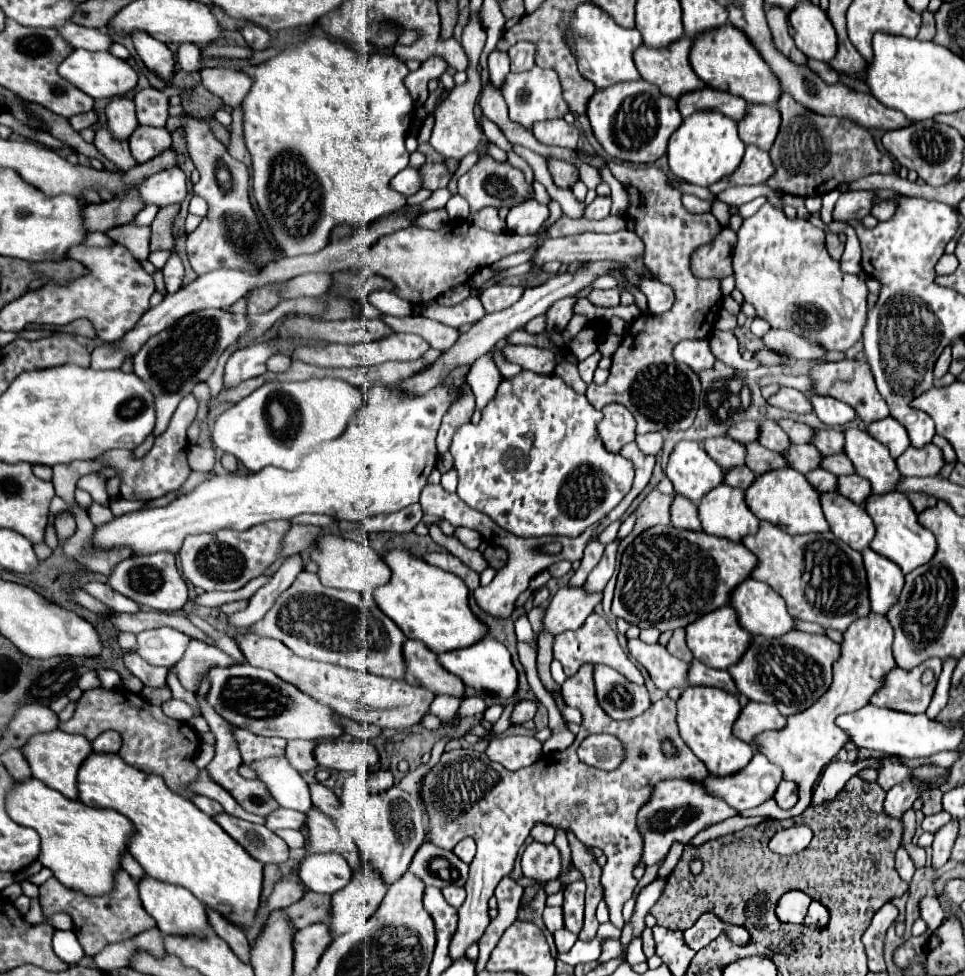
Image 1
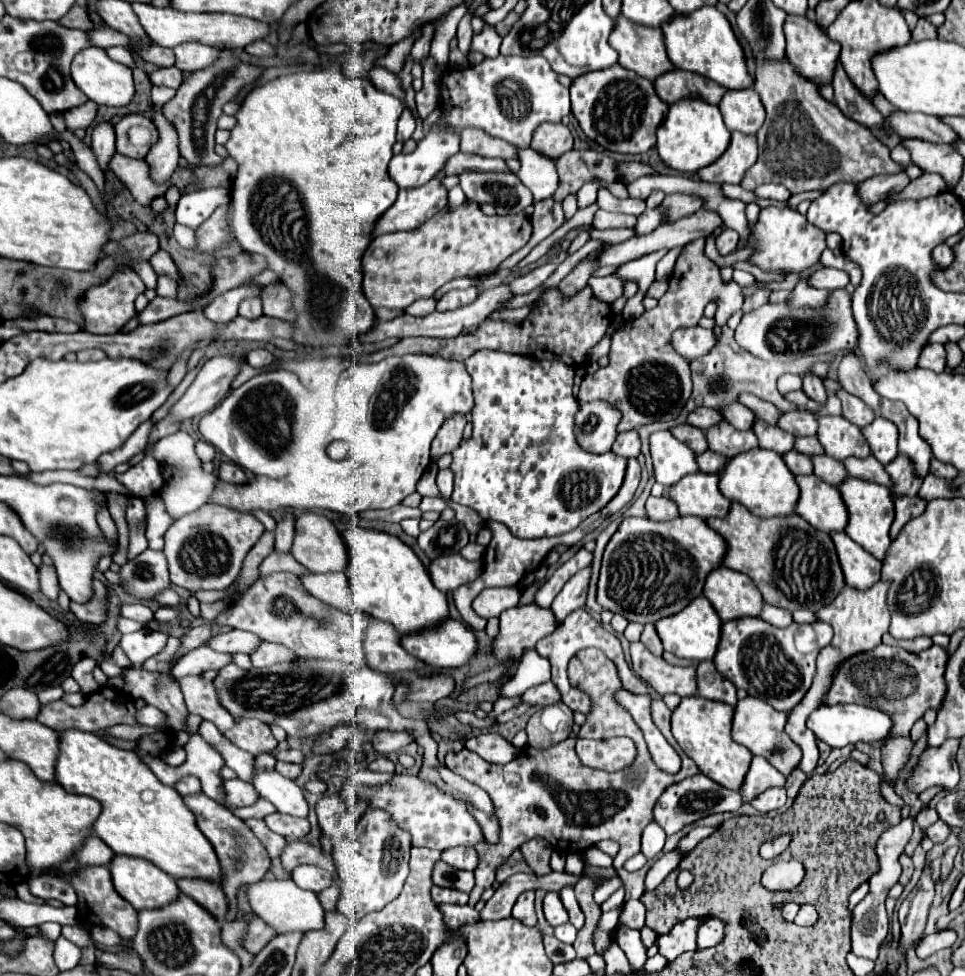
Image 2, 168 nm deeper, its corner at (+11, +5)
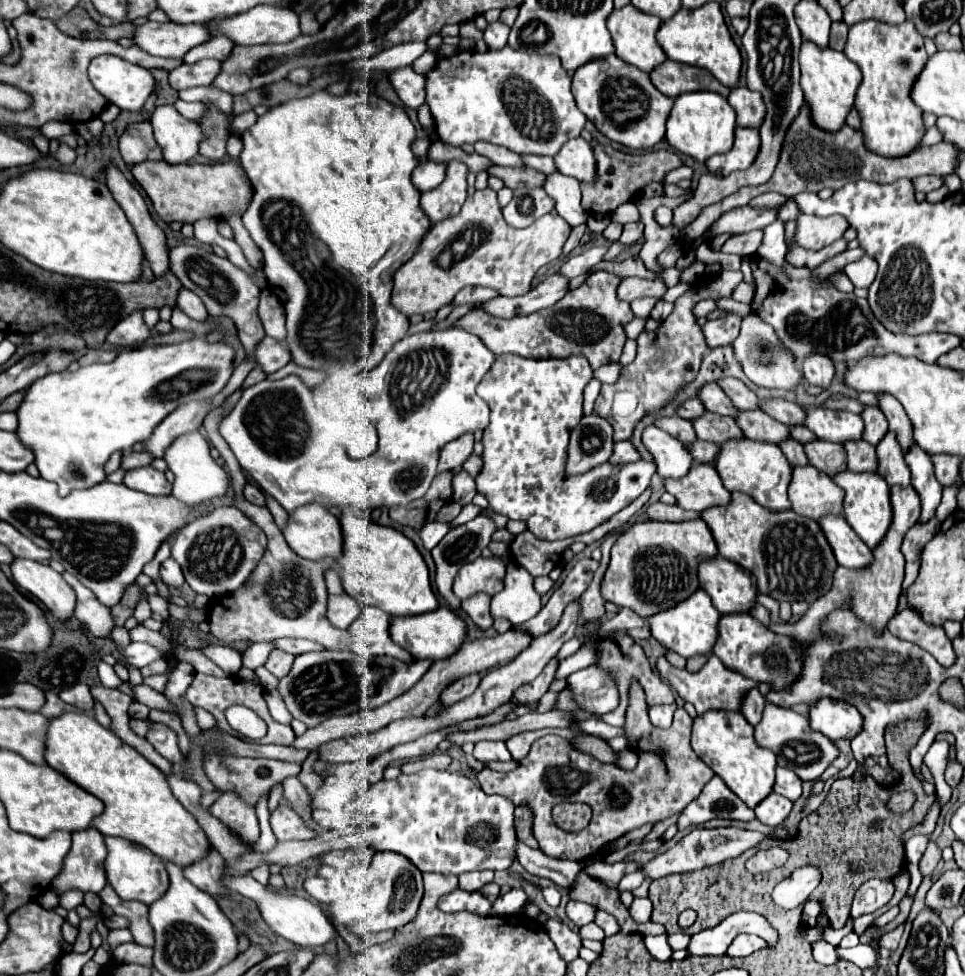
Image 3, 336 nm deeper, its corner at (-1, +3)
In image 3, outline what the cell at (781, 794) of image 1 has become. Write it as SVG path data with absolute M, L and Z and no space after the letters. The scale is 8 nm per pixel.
M770 793L766 799L762 799L756 805L754 811L756 811L756 817L762 823L766 823L770 827L776 827L778 823L782 823L788 817L790 809L792 809L792 801L790 799L778 795L778 793Z

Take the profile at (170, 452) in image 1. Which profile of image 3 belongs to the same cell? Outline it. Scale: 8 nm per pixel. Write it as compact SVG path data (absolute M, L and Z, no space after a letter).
M140 467L128 471L124 477L124 485L148 495L170 495L172 491L172 483L164 477L164 473L152 467Z

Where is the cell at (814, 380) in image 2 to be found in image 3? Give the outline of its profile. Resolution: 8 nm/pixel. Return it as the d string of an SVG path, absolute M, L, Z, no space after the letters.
M810 355L810 359L802 363L802 371L810 385L818 385L822 389L828 389L832 385L834 365L830 359L826 359L826 355Z

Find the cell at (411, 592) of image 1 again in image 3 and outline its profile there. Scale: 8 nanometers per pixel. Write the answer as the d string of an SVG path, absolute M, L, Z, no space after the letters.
M344 509L340 517L344 533L344 553L338 559L342 569L342 585L362 607L376 607L392 617L412 617L430 613L440 607L430 585L428 567L416 545L392 527L382 527L366 517L356 517Z

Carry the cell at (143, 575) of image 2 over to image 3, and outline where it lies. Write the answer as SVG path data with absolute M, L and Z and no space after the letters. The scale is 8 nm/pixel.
M170 557L162 563L160 567L160 579L168 585L168 587L180 587L184 583L184 575L182 575L182 569L178 567L178 563Z

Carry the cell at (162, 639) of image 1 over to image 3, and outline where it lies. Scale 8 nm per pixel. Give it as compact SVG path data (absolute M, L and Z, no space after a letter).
M134 641L124 649L124 655L138 669L142 669L144 665L150 665L156 659L162 659L160 649L156 649L154 645L150 645L150 643L134 643Z

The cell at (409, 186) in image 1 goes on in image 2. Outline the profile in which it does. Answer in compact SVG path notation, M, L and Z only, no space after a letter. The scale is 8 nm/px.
M498 55L494 59L484 59L480 65L470 65L464 69L454 69L448 65L438 79L438 89L442 117L434 129L424 135L414 153L400 153L390 161L390 177L402 189L420 187L436 177L446 167L446 161L460 151L460 131L468 127L480 129L490 137L498 137L514 143L520 149L526 149L530 147L534 129L538 125L560 123L562 117L570 115L568 89L558 83L558 75L540 55Z

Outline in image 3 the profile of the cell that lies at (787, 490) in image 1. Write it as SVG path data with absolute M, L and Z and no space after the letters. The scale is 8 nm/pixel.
M750 439L728 441L720 447L720 459L714 463L724 487L728 491L740 491L750 495L758 505L770 511L786 511L790 509L788 485L792 479L792 465L784 457L782 449L774 443L758 443Z

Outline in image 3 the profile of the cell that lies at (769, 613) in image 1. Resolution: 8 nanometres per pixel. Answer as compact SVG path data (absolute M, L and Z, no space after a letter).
M720 555L702 563L698 577L722 615L748 613L756 605L758 589L750 573Z

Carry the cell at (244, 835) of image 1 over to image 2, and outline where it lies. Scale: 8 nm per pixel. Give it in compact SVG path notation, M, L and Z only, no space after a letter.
M196 793L196 795L184 795L184 805L194 813L196 817L196 825L198 829L204 833L204 837L212 843L218 861L220 861L220 869L222 869L222 889L228 897L228 915L226 921L236 921L236 913L238 913L238 899L236 893L242 885L260 881L264 877L264 873L270 867L270 857L266 853L266 849L262 847L262 843L256 839L256 835L246 827L246 823L242 819L238 819L230 809L226 809L224 805L216 803L214 799L206 797L204 793Z

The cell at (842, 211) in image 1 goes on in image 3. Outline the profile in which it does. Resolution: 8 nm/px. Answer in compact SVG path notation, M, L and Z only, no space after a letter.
M928 175L928 177L916 177L912 179L914 183L914 189L916 191L922 191L922 193L928 193L928 191L934 191L942 185L942 177L936 177L936 175Z

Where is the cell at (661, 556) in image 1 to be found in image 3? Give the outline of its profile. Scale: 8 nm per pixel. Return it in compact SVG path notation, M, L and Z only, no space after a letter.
M702 517L692 521L682 521L682 523L662 523L662 521L634 523L626 533L618 537L618 541L612 547L610 565L602 581L602 597L618 607L632 609L644 621L648 621L652 615L660 611L668 611L678 603L686 601L692 593L696 593L700 589L698 565L706 559L712 559L714 555L718 555L718 547Z

